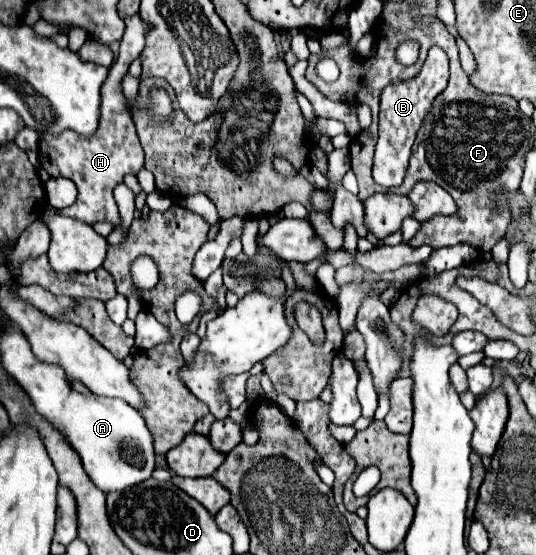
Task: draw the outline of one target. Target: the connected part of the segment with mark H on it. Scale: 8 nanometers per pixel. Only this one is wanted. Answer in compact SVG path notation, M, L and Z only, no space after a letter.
M140 16L126 18L126 32L120 42L120 54L116 62L110 66L110 74L106 82L102 84L102 104L100 104L100 122L96 132L86 138L76 134L74 130L64 130L58 136L42 134L38 142L38 160L42 168L48 174L70 178L78 186L78 198L72 206L60 210L60 214L78 218L82 222L94 224L94 222L110 222L112 230L122 228L122 220L118 214L118 206L114 202L112 190L116 184L122 182L126 174L138 174L138 170L144 166L144 150L138 142L136 128L132 122L132 114L126 106L126 98L122 94L122 78L128 72L128 66L132 60L136 60L144 48L146 38L146 24Z

